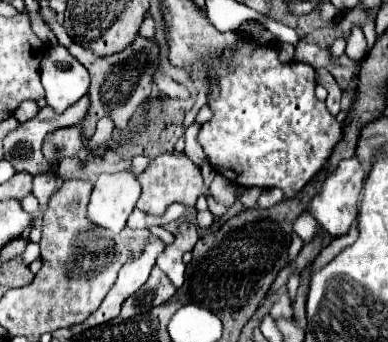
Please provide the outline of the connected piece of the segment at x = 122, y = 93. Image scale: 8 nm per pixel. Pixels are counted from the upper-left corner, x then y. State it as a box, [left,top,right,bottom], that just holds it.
[67,36,159,138]

